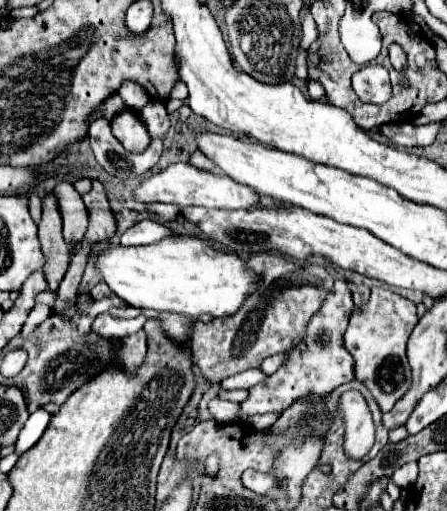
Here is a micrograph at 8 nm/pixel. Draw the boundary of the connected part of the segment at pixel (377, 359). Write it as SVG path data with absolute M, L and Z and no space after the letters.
M371 288L369 304L361 312L355 308L349 320L345 348L355 358L355 378L371 390L383 412L389 412L409 388L411 368L407 358L407 342L417 322L417 306L385 288Z

